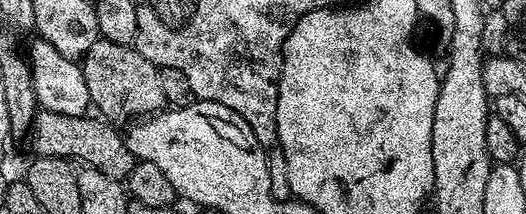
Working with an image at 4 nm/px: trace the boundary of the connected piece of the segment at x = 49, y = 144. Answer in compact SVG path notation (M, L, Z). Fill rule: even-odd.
M40 110L35 113L29 139L35 156L61 156L72 162L80 160L80 165L96 168L101 174L123 182L137 161L129 150L124 133L115 128L118 127L114 123L95 114L70 116Z

